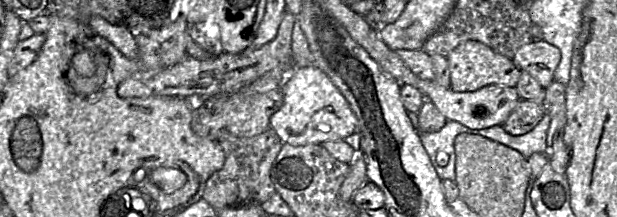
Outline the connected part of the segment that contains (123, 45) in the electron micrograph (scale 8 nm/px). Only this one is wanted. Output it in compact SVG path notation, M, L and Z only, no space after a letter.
M92 16L87 20L87 25L93 32L112 43L129 59L138 57L137 43L132 33L123 24L111 24L100 16Z

